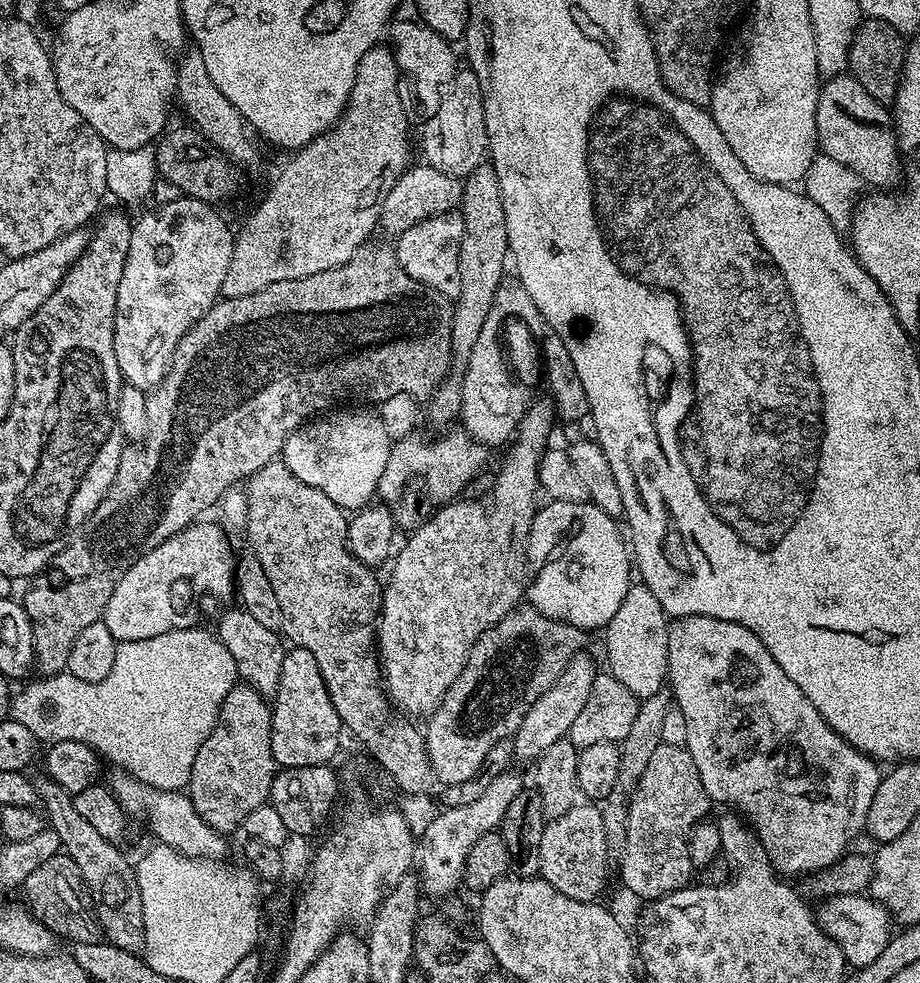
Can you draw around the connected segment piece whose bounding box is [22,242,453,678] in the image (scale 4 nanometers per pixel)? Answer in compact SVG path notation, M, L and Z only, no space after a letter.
M375 242L362 245L354 254L354 258L350 258L350 262L342 262L342 266L334 266L334 270L310 274L306 278L274 282L274 286L266 286L266 290L258 290L242 298L217 300L212 309L181 338L176 347L176 353L172 355L172 365L169 366L162 383L147 393L146 415L149 426L142 443L139 446L125 447L118 462L118 474L110 490L106 490L94 514L90 514L90 518L80 527L80 531L52 559L47 569L29 583L32 585L29 586L28 593L22 596L24 613L30 618L32 627L32 641L36 651L35 667L38 672L40 668L39 675L44 678L57 676L58 673L67 669L70 662L70 650L74 650L74 641L78 638L78 634L82 634L86 626L101 623L106 606L114 594L114 586L118 586L122 574L126 574L126 570L130 570L130 566L134 566L138 558L142 558L147 552L154 550L162 542L166 542L174 534L187 528L189 524L197 523L203 517L200 516L203 512L208 512L211 508L213 511L219 505L229 488L252 476L258 470L262 470L262 466L266 466L270 461L277 459L283 453L288 435L309 418L315 417L321 410L332 406L327 406L327 404L332 404L335 400L379 402L386 398L394 398L394 394L410 394L417 398L431 396L452 367L452 343L450 342L452 306L453 301L449 297L430 290L422 282L410 278L406 270L402 270L396 257L395 247L391 243L375 244Z

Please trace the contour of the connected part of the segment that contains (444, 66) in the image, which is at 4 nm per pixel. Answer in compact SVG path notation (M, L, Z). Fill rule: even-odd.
M401 2L396 7L396 14L386 29L392 52L396 56L398 66L398 94L402 98L404 113L409 121L425 122L433 120L436 108L441 105L443 91L454 78L458 69L456 52L449 41L442 39L420 16L415 3Z

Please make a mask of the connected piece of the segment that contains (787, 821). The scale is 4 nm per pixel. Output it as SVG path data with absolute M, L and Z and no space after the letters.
M681 616L673 619L668 625L669 664L667 683L674 697L675 707L686 714L686 747L701 775L702 785L706 794L717 805L729 804L729 809L735 810L750 825L756 837L762 842L762 846L768 855L768 863L781 877L803 878L812 873L830 867L841 856L849 851L848 843L864 832L866 814L870 810L870 802L874 802L874 790L878 790L882 775L881 765L864 752L859 752L850 742L846 742L834 729L814 710L814 702L794 686L792 679L774 662L770 650L762 646L762 642L746 626L738 622L726 622L722 618L710 618L709 616Z

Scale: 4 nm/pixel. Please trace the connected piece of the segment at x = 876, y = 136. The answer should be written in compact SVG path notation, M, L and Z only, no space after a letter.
M851 74L830 76L823 81L816 111L816 143L823 155L834 158L834 162L842 162L842 166L860 177L865 185L873 184L873 189L892 190L899 185L896 184L899 180L901 183L902 157L896 141L894 117L885 105L866 94L866 90Z

